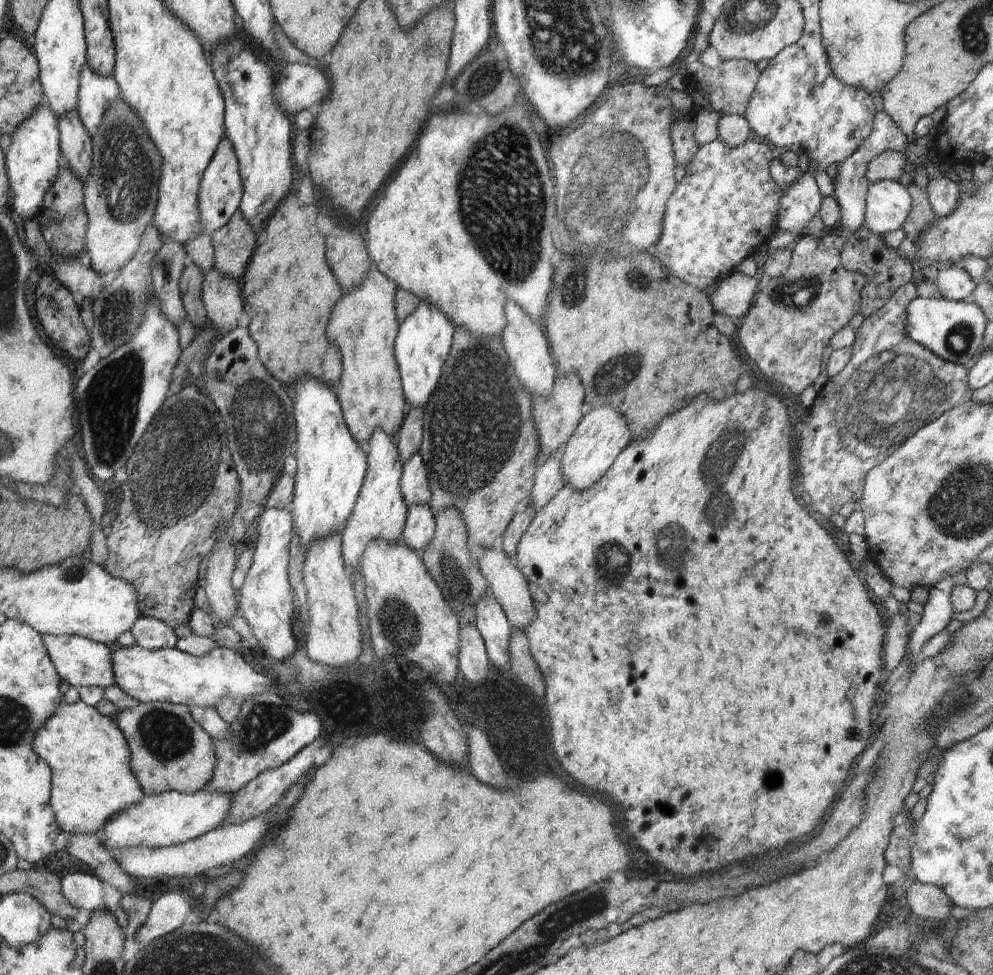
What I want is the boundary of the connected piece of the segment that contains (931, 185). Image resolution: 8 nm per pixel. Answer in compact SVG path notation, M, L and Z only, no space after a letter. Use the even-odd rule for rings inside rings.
M944 174L936 175L929 180L926 194L938 218L950 216L950 212L957 210L958 200L960 200L959 186L956 182L944 177Z

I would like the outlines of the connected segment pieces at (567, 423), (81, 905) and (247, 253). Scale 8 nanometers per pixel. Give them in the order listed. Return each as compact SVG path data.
M574 372L568 374L558 373L558 378L554 381L552 394L548 398L542 396L531 397L535 427L538 433L538 460L537 466L542 466L556 450L563 449L570 436L576 432L576 427L587 411L584 402L584 387L580 378Z
M72 872L61 878L62 894L72 906L91 914L105 909L102 883L96 875Z
M236 210L220 230L211 234L211 239L215 269L220 274L241 282L258 241L254 230L244 220L240 210Z

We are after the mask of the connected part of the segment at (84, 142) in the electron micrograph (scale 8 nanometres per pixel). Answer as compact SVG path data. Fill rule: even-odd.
M77 110L60 116L58 130L62 166L68 166L81 181L86 180L92 170L92 142Z

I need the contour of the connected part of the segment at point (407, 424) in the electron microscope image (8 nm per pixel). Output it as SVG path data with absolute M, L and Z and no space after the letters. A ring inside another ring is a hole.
M408 407L402 428L395 440L403 464L406 464L416 452L420 452L423 432L423 408Z

